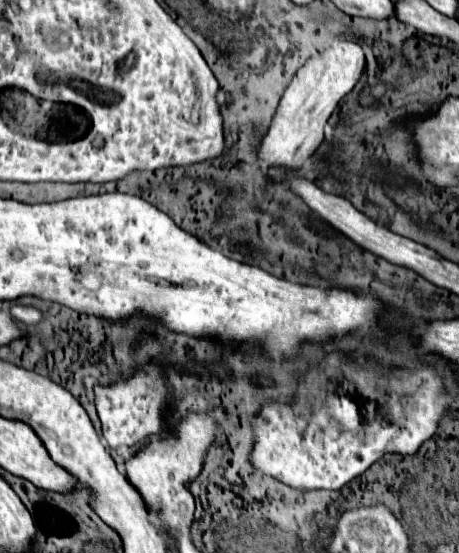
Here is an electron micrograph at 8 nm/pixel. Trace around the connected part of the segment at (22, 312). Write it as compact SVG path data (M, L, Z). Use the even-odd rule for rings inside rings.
M13 304L10 306L10 314L14 318L20 318L20 322L27 326L36 325L42 320L42 312L34 306L22 306L22 304Z

